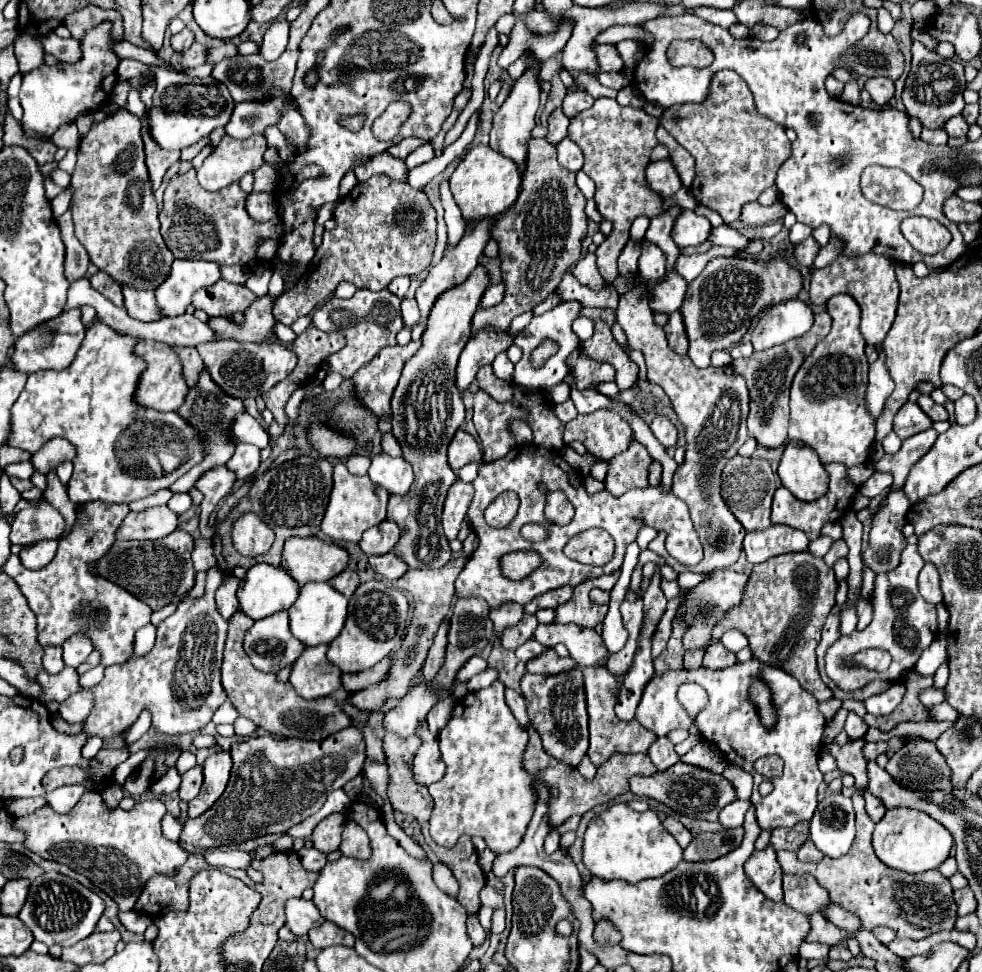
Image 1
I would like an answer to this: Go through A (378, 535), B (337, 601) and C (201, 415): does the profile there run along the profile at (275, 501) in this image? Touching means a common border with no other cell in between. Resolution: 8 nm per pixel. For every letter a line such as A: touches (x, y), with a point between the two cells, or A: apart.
A: apart
B: apart
C: apart

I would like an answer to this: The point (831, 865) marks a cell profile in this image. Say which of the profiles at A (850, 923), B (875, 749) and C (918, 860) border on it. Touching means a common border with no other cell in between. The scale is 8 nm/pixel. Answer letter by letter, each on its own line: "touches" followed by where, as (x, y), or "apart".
A: touches (848, 911)
B: touches (863, 754)
C: touches (888, 865)

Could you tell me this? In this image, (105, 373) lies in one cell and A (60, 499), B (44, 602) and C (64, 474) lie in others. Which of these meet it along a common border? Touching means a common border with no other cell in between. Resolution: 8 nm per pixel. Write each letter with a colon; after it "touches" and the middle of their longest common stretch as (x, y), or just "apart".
A: touches (71, 498)
B: touches (105, 501)
C: touches (72, 472)

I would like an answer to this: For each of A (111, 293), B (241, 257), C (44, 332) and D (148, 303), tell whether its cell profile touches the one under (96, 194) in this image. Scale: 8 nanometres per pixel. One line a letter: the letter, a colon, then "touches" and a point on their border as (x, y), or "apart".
A: touches (111, 276)
B: touches (163, 238)
C: apart
D: touches (136, 287)

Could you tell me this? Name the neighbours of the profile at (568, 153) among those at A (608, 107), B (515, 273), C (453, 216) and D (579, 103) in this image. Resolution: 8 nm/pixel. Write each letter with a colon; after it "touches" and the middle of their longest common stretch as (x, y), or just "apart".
A: touches (580, 148)
B: touches (560, 163)
C: apart
D: apart

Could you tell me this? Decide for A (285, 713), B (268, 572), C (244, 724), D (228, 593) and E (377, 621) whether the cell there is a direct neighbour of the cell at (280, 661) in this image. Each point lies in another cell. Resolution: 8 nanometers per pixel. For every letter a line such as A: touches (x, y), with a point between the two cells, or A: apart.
A: touches (249, 656)
B: touches (271, 614)
C: apart
D: apart
E: apart

